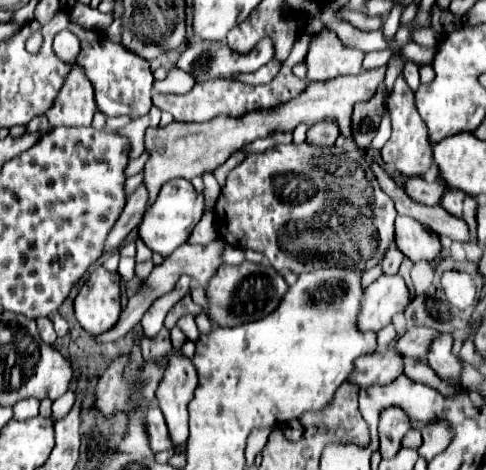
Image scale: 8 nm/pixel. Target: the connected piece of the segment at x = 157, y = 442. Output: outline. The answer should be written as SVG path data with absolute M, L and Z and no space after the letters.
M151 404L149 410L145 412L145 420L147 420L147 432L149 432L149 440L151 440L151 450L153 452L161 452L167 448L173 448L173 442L169 440L169 432L167 432L167 424L163 418L163 412L157 404Z

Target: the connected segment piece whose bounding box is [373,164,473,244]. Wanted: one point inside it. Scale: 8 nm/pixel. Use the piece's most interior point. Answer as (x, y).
(434, 217)

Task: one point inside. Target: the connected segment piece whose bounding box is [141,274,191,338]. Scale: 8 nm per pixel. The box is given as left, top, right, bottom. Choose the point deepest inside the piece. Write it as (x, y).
(152, 322)

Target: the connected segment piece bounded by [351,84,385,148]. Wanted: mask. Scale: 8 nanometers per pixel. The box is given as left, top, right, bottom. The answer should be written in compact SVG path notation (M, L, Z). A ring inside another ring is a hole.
M381 84L377 92L371 96L371 100L355 104L351 124L353 124L353 142L359 148L369 148L371 140L377 134L383 116L383 100L385 100L385 86Z

